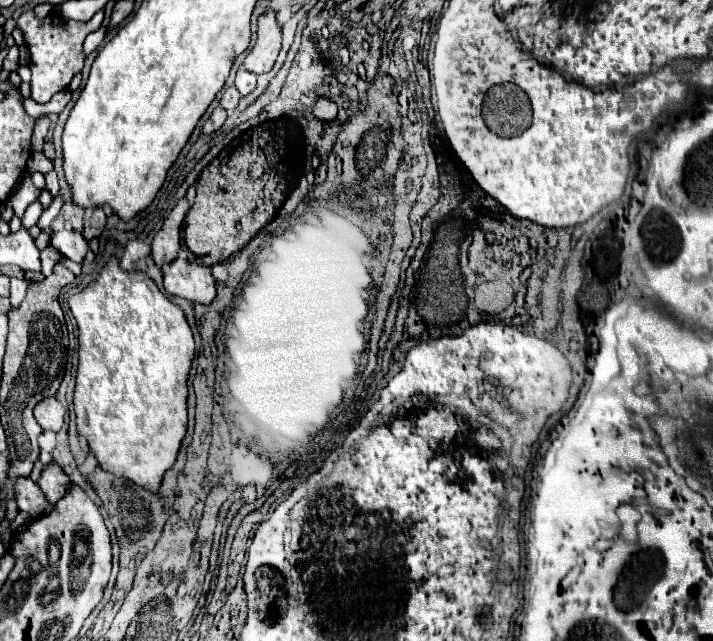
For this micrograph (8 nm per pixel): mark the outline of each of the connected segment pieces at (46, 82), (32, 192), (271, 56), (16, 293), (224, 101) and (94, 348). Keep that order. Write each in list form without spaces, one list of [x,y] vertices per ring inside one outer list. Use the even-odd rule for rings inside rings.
[[[31,10],[23,12],[17,20],[17,26],[23,30],[25,36],[25,44],[31,52],[31,62],[29,62],[29,70],[31,70],[31,98],[39,104],[45,104],[51,100],[51,96],[59,90],[65,90],[71,82],[71,78],[81,72],[83,62],[85,62],[85,54],[81,50],[81,44],[85,40],[85,36],[89,32],[95,32],[97,28],[101,28],[103,24],[103,10],[99,10],[89,22],[75,22],[75,20],[67,20],[59,14],[49,14],[43,20],[37,20],[33,16]]]
[[[25,174],[25,176],[17,182],[17,186],[13,188],[11,198],[9,198],[9,202],[11,202],[11,206],[13,206],[15,216],[17,216],[17,218],[23,218],[25,208],[27,208],[31,202],[35,202],[37,198],[39,198],[39,190],[31,184],[29,174]]]
[[[269,8],[259,16],[257,42],[245,58],[245,68],[255,74],[269,72],[279,50],[281,50],[281,26],[275,18],[275,12]]]
[[[11,278],[11,294],[9,300],[13,306],[19,306],[19,300],[23,300],[25,290],[27,290],[27,280],[25,278]]]
[[[229,86],[229,88],[223,92],[223,96],[221,96],[219,104],[221,104],[227,112],[233,112],[233,110],[235,110],[235,106],[237,106],[237,102],[239,102],[239,98],[241,98],[239,90],[237,90],[235,86]]]
[[[115,256],[85,290],[69,298],[69,308],[79,328],[79,364],[73,392],[77,430],[87,438],[103,468],[157,492],[187,430],[187,374],[195,356],[195,342],[185,312],[145,272],[123,270]]]

